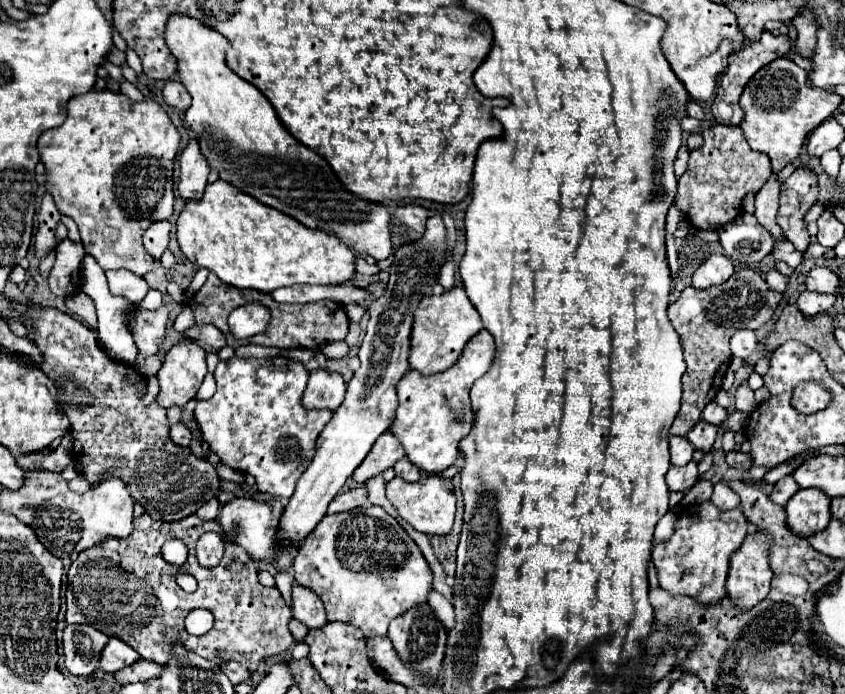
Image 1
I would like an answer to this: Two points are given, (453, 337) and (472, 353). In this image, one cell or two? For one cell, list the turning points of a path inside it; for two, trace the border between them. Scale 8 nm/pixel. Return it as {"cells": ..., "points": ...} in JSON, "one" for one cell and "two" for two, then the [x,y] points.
{"cells":"two","points":[[410,369],[424,375],[438,374],[447,370],[447,368],[455,364],[458,357],[461,357],[467,342],[477,332],[484,329]]}

